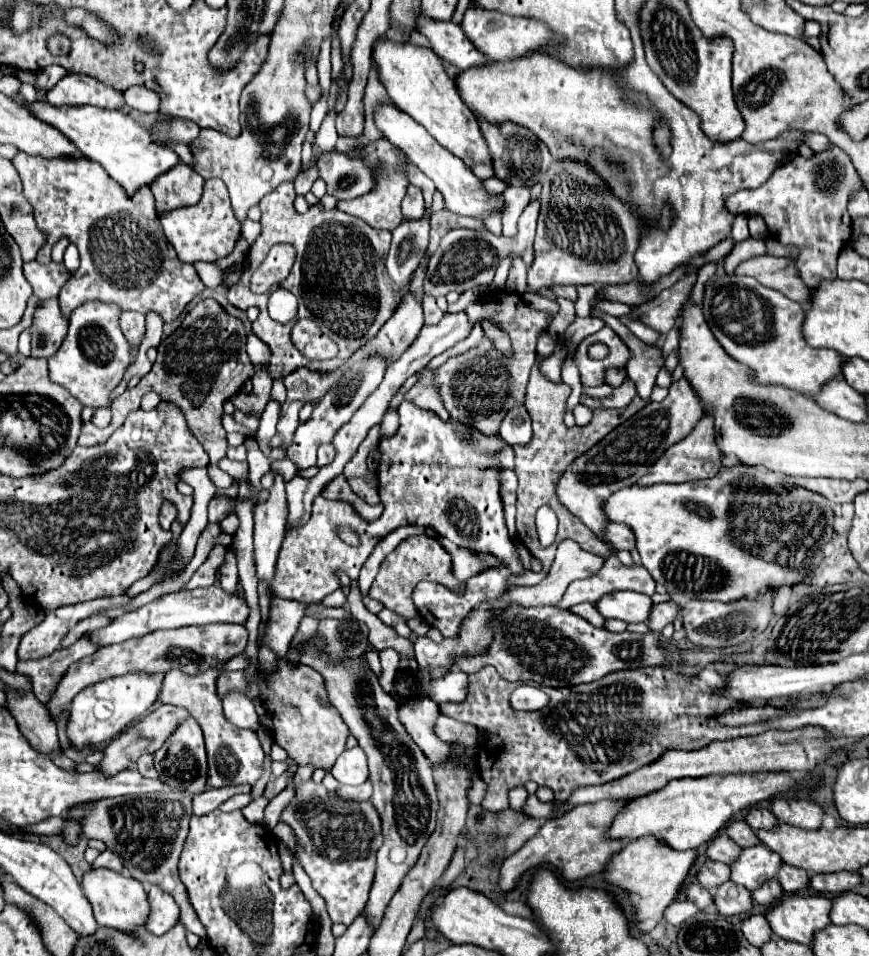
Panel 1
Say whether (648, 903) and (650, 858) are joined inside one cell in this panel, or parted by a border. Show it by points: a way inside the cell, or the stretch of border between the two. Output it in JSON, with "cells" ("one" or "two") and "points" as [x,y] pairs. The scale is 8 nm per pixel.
{"cells":"one","points":[[655,881]]}

